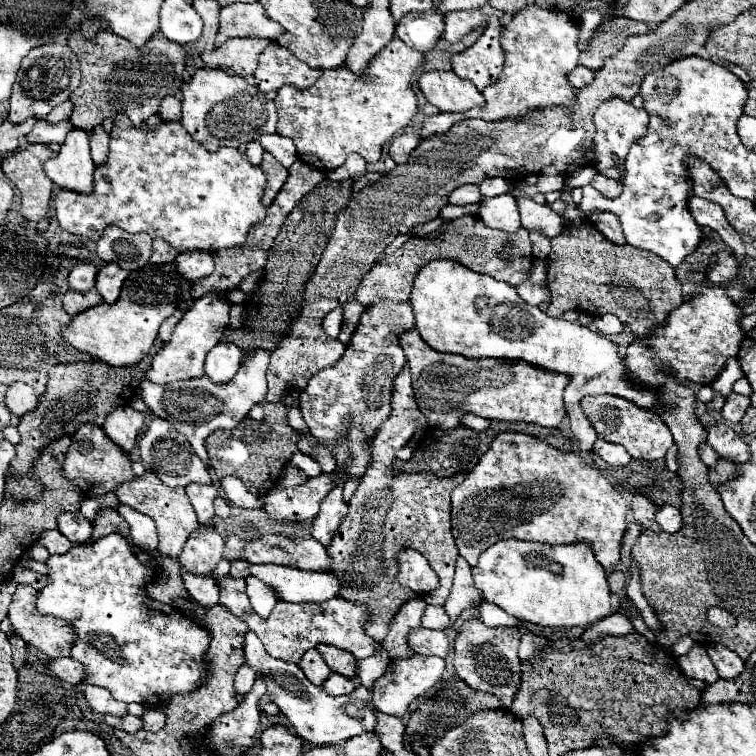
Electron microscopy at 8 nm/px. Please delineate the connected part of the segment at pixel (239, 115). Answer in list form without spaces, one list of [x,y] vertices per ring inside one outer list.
[[[197,69],[189,83],[181,85],[181,95],[183,127],[211,151],[219,147],[239,149],[263,133],[275,133],[277,107],[273,99],[267,99],[265,93],[259,93],[255,85],[231,73],[231,69]]]

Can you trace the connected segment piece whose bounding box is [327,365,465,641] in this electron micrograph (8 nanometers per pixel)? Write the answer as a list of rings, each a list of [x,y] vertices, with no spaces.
[[[405,365],[399,377],[395,377],[393,381],[391,413],[379,427],[379,433],[375,433],[375,441],[371,443],[373,463],[359,483],[355,495],[351,497],[349,511],[339,523],[333,543],[327,547],[327,553],[331,557],[329,573],[343,581],[343,591],[339,591],[339,597],[347,601],[359,601],[359,605],[367,605],[367,609],[371,609],[371,621],[367,621],[363,629],[367,629],[367,635],[375,637],[375,641],[383,641],[387,637],[389,623],[399,605],[411,597],[417,597],[415,593],[411,593],[411,589],[403,589],[395,581],[399,551],[411,547],[423,553],[423,557],[439,575],[439,589],[424,596],[427,604],[445,605],[453,583],[455,561],[459,553],[451,535],[449,495],[453,487],[457,487],[465,479],[465,475],[459,473],[455,477],[437,477],[429,472],[399,473],[397,477],[391,475],[395,451],[425,425],[427,419],[417,407],[411,389],[411,373]]]

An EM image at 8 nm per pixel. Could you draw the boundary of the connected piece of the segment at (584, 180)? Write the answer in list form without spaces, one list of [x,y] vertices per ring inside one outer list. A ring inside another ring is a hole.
[[[587,165],[587,167],[583,167],[583,169],[577,169],[573,175],[569,175],[571,179],[569,179],[569,183],[571,183],[571,187],[583,187],[583,185],[587,185],[587,183],[591,183],[591,179],[597,175],[597,171],[591,167],[591,165]]]

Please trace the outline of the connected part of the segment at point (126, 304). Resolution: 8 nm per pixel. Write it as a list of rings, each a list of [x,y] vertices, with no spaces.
[[[169,263],[169,265],[147,265],[139,271],[133,271],[129,273],[129,277],[125,279],[123,283],[123,289],[121,289],[121,295],[119,299],[113,303],[113,305],[105,305],[105,303],[99,303],[91,309],[85,309],[83,313],[75,315],[71,319],[71,323],[63,329],[63,339],[69,341],[77,351],[83,351],[83,353],[89,353],[91,357],[99,359],[99,361],[105,361],[107,365],[135,365],[139,363],[147,351],[151,349],[155,337],[157,337],[157,331],[159,331],[159,325],[179,307],[181,301],[193,301],[191,299],[191,281],[183,279],[177,271],[175,271],[175,265]]]

